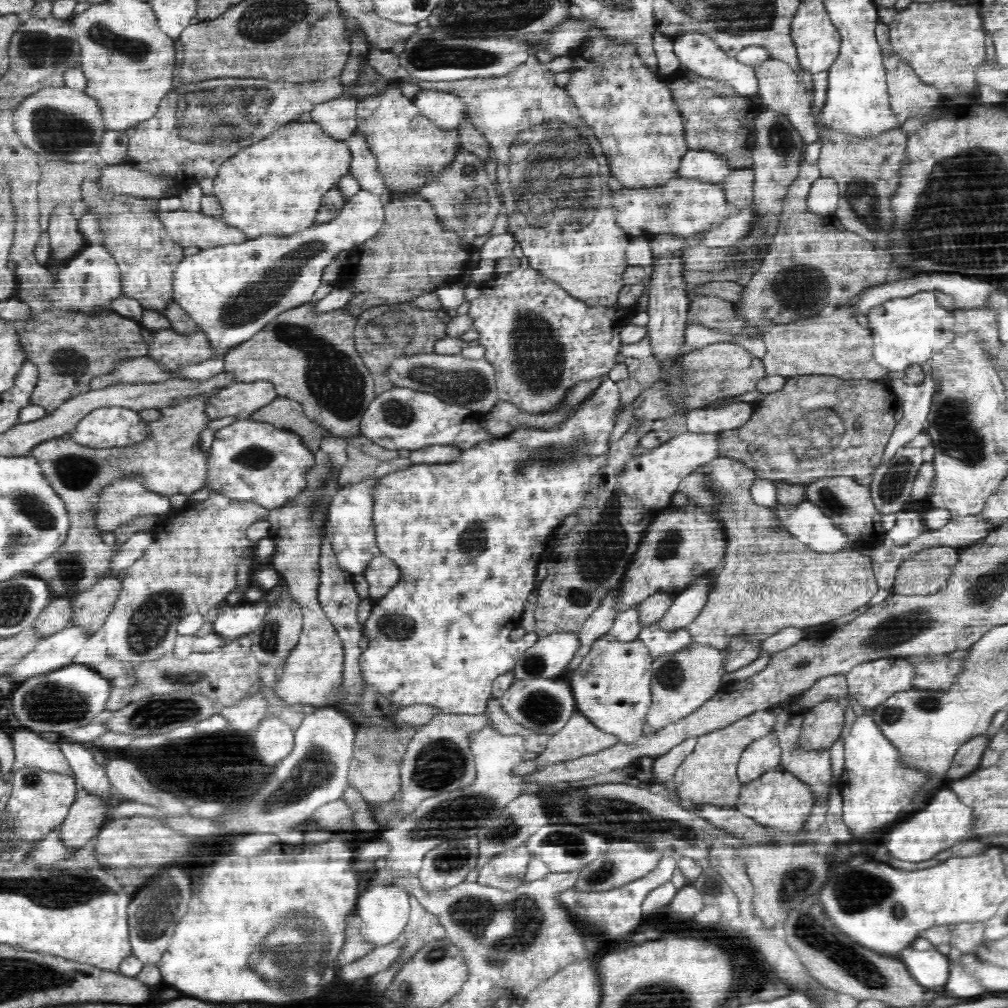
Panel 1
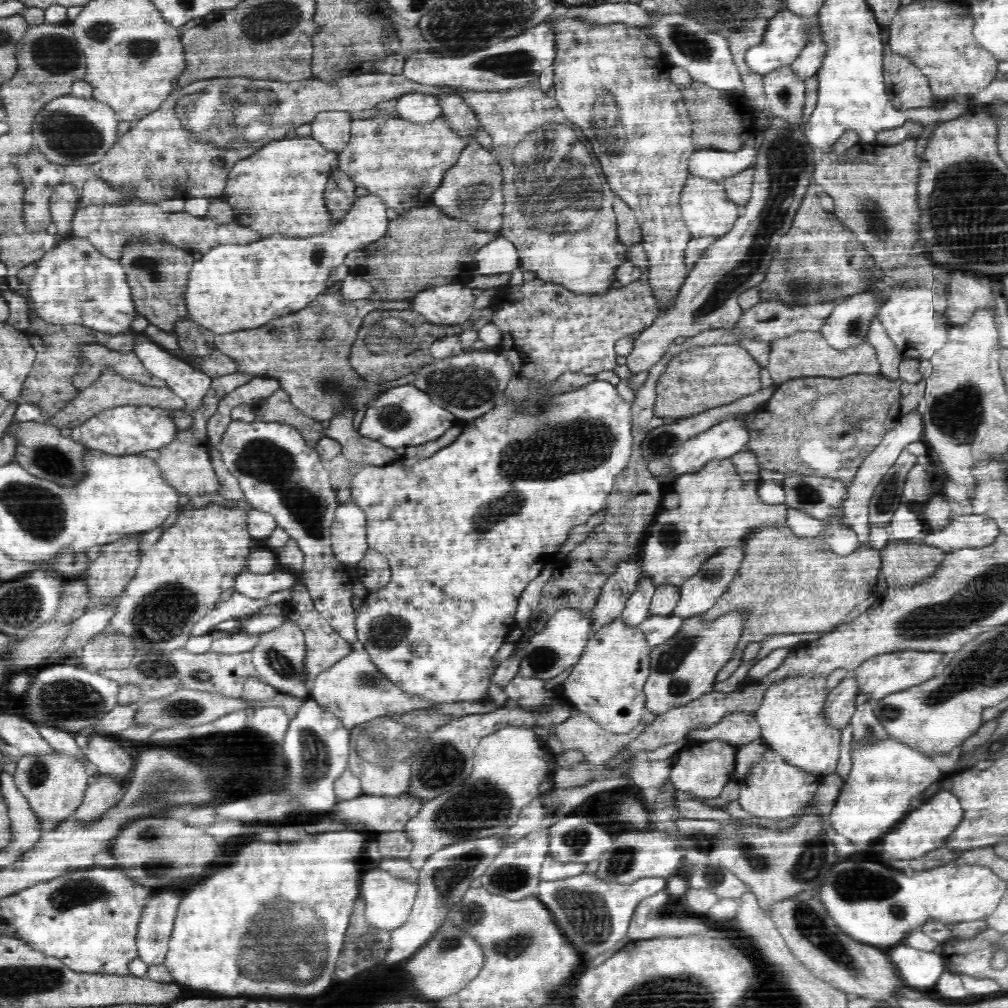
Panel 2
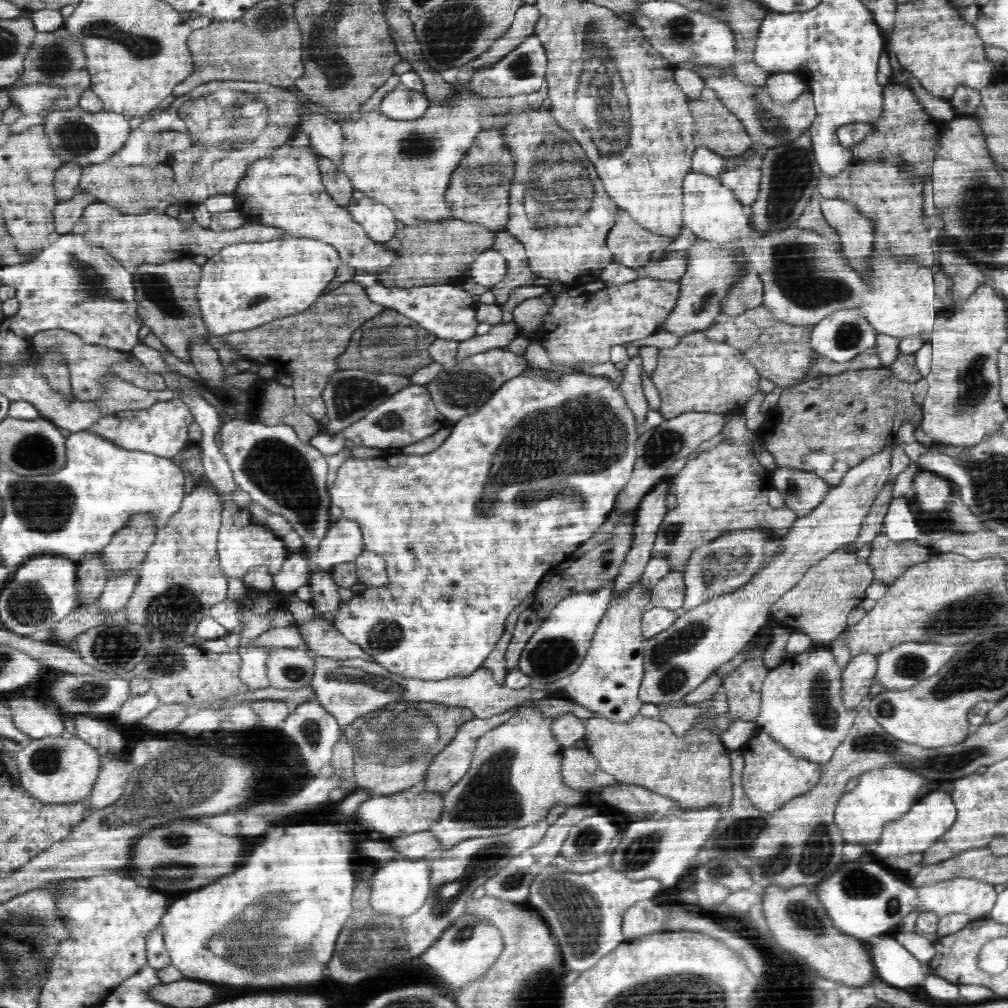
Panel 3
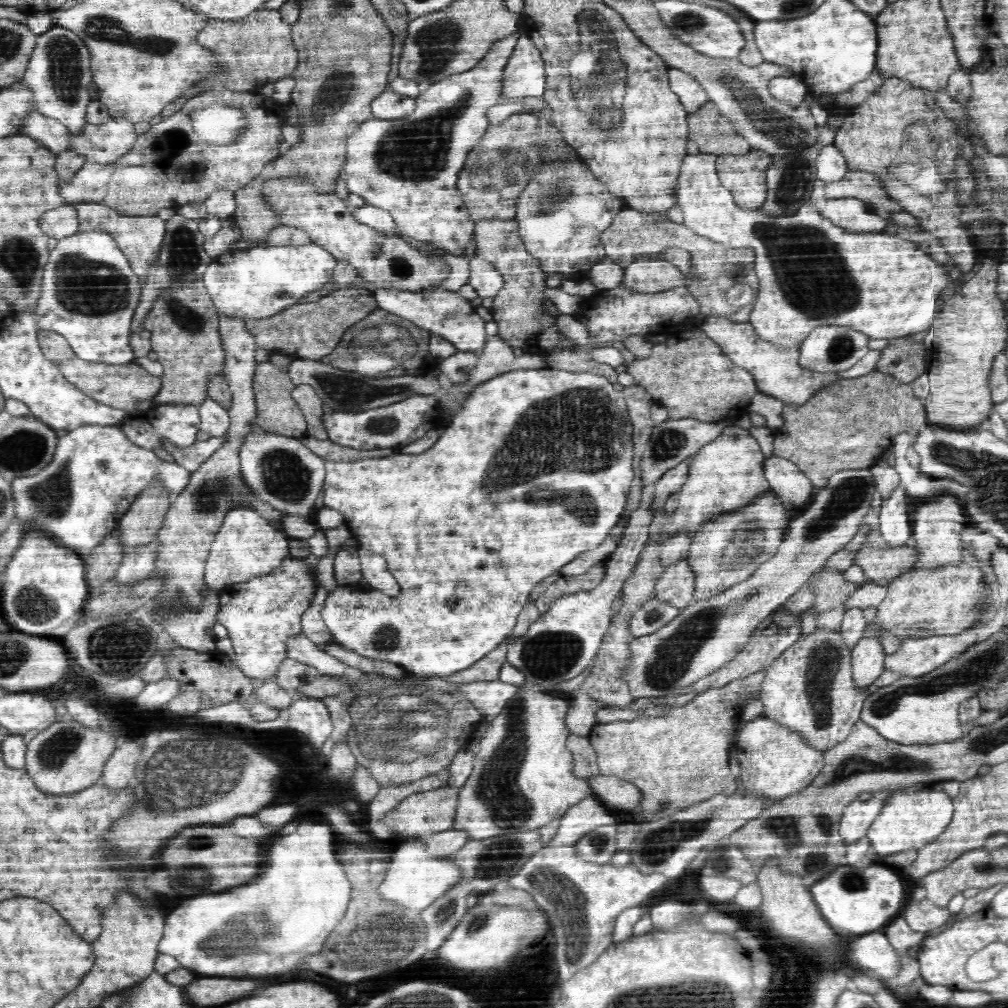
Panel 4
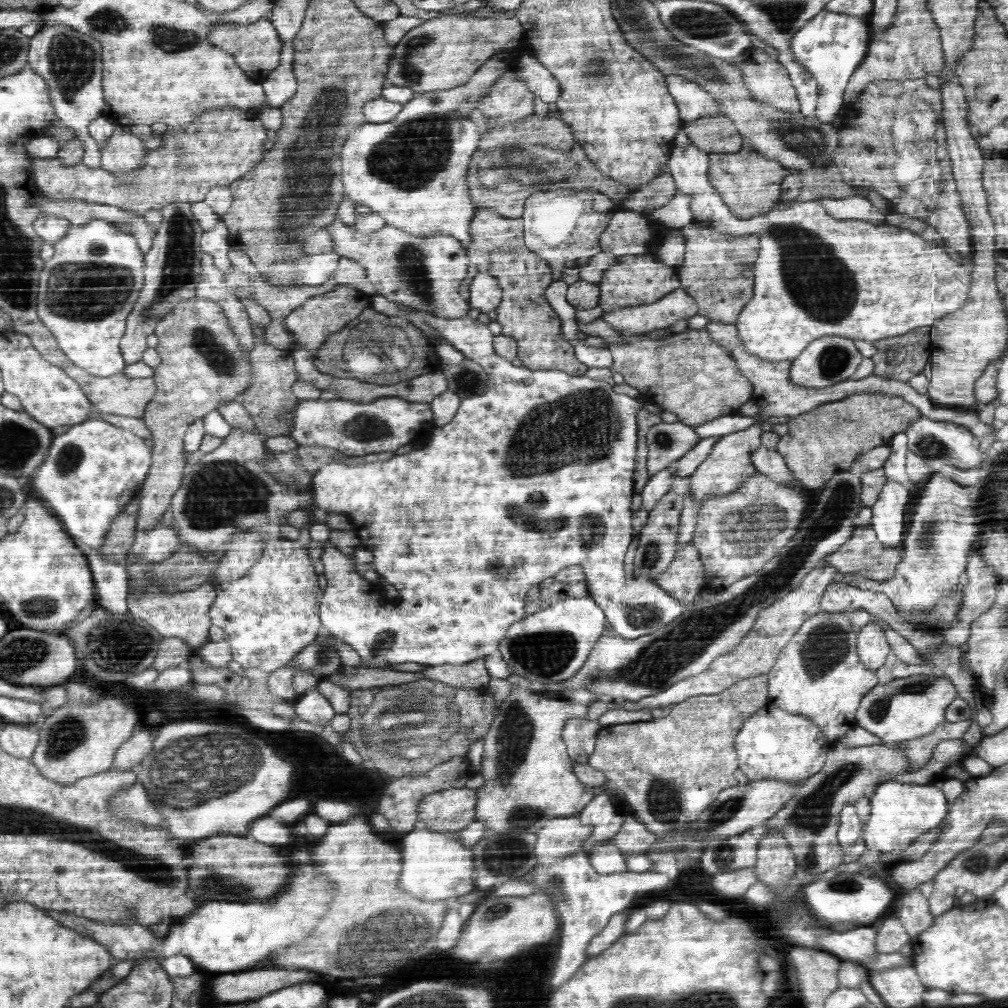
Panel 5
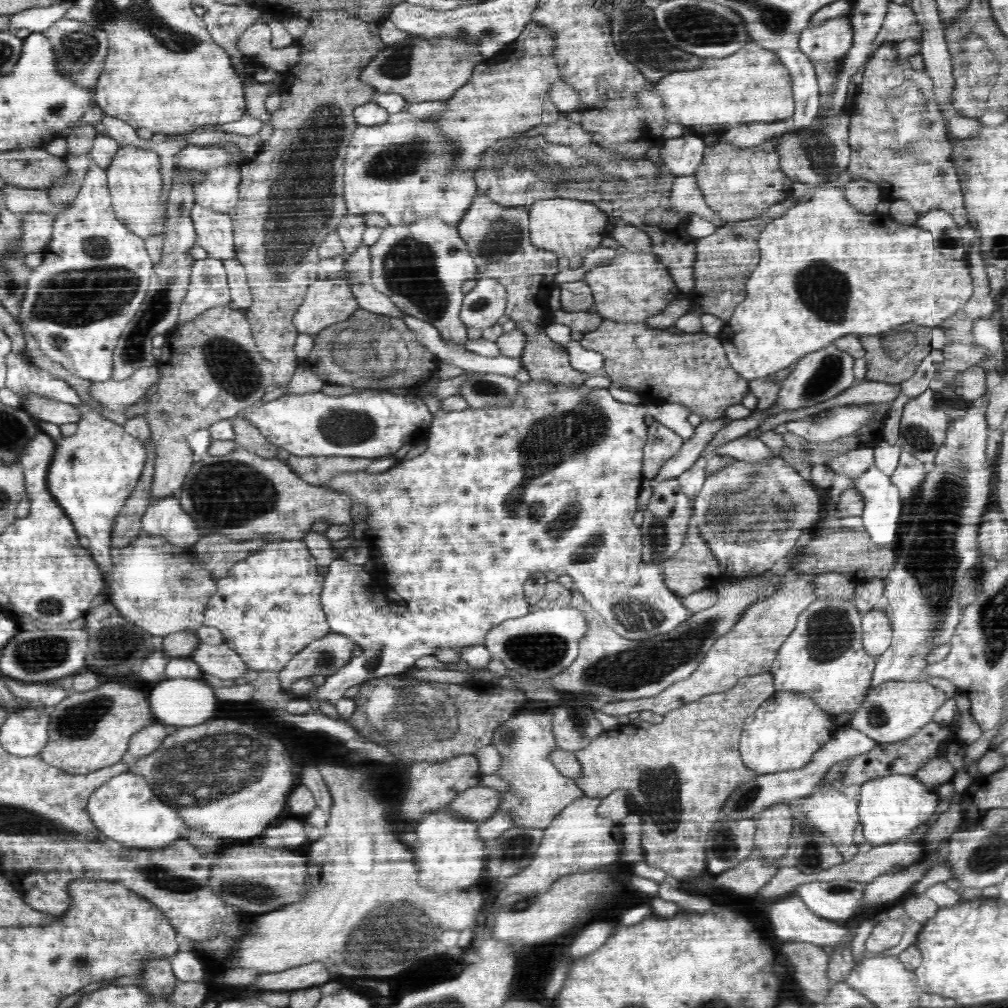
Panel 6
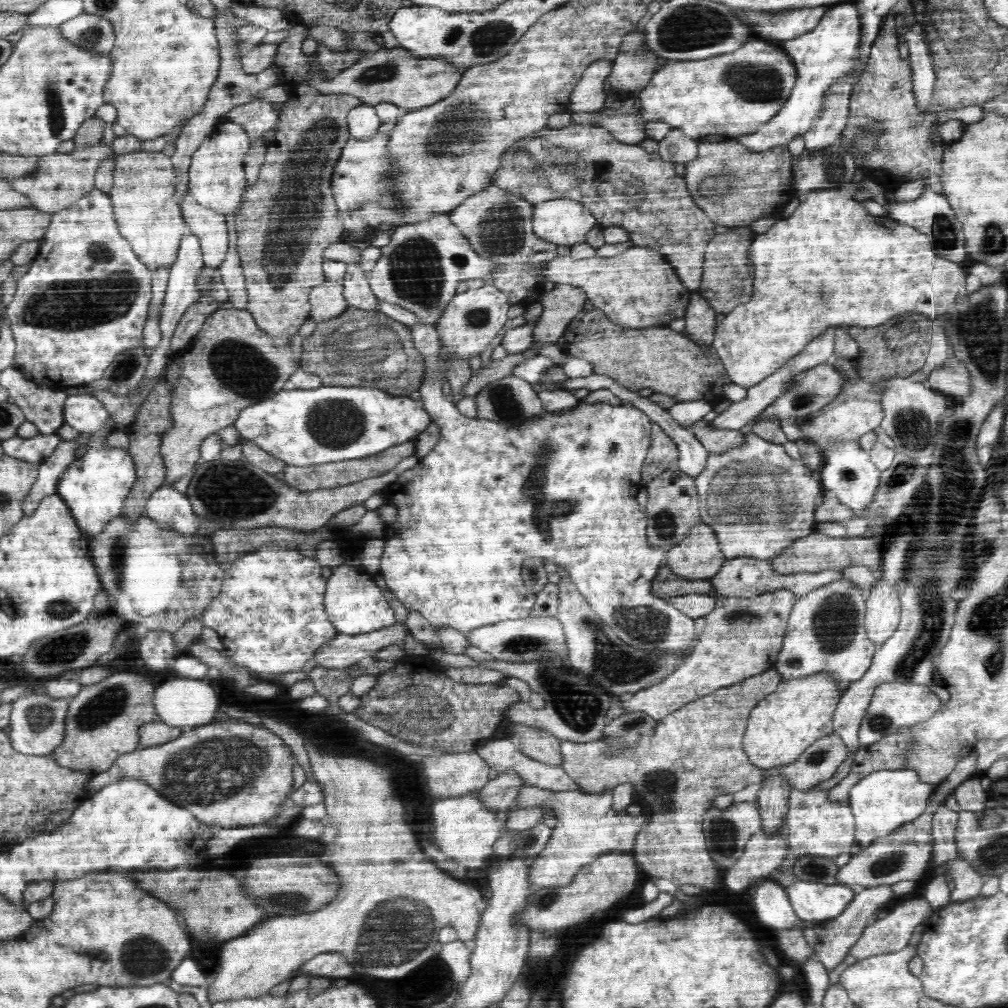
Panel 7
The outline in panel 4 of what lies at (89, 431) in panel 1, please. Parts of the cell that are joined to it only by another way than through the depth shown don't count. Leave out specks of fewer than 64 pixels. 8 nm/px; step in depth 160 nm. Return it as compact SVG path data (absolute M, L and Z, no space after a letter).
M168 403L140 411L136 415L128 415L116 425L126 433L126 438L143 449L153 450L155 446L162 447L169 441L178 448L188 448L197 441L196 434L200 432L201 419L196 406Z

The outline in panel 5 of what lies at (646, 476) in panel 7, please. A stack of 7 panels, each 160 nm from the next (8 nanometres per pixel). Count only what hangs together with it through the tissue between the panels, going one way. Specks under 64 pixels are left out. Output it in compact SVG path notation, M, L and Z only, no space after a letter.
M682 421L655 424L647 434L647 469L651 476L674 464L698 441L692 426Z

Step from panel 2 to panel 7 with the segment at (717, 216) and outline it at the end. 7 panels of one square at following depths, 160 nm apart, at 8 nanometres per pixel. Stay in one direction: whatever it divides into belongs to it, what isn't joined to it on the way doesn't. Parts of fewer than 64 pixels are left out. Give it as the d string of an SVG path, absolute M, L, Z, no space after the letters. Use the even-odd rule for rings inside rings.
M670 129L670 132L658 141L661 158L666 162L689 164L698 158L700 141L684 135L681 129ZM819 189L808 192L807 199L791 216L776 221L768 232L756 235L747 252L747 262L754 269L752 298L725 314L714 333L713 346L730 381L745 389L762 382L820 338L826 329L858 326L878 330L878 326L886 326L886 321L902 313L904 318L894 318L892 326L904 319L936 318L946 315L956 298L966 296L966 270L956 262L936 256L924 234L894 222L886 215L870 215L862 203L842 189Z

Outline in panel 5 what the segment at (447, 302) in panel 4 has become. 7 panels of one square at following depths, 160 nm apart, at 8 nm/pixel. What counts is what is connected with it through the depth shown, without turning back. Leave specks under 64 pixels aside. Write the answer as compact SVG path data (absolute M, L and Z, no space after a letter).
M403 304L400 305L400 307L412 313L420 313L420 315L426 319L427 323L431 327L435 328L445 340L448 340L448 342L450 342L452 346L458 350L458 352L462 352L462 355L466 356L467 360L478 362L478 364L482 366L482 369L487 373L487 386L482 392L480 392L480 394L471 395L466 403L459 408L458 413L454 416L452 421L433 430L429 441L426 441L421 449L422 452L426 452L424 456L428 456L428 458L424 458L424 456L422 456L422 458L400 458L400 456L394 456L392 460L387 460L386 462L372 462L362 464L360 466L350 466L344 462L330 462L327 463L326 466L322 466L322 468L318 470L319 472L314 475L312 491L314 493L316 505L322 508L322 510L330 513L348 512L348 514L352 516L352 520L354 520L353 524L356 524L356 534L360 536L360 540L368 542L366 546L370 546L369 551L373 553L372 564L375 564L377 572L383 578L391 581L397 589L398 596L402 598L402 602L400 602L398 606L394 606L394 610L396 610L396 614L398 614L398 616L376 616L376 614L374 614L374 616L364 616L364 614L362 614L364 610L362 610L360 606L354 606L354 604L352 604L352 606L348 606L346 588L342 588L342 572L334 572L334 560L324 560L324 555L321 555L320 558L318 558L325 566L325 577L327 578L327 586L323 588L322 600L319 608L319 618L326 634L349 644L361 656L361 663L358 666L353 667L353 670L360 670L360 668L369 668L370 670L375 668L378 670L378 668L387 668L386 666L388 666L388 664L402 664L404 662L416 662L427 667L438 666L441 664L464 664L465 662L472 662L477 658L483 658L490 653L494 653L497 651L499 642L505 637L505 634L508 633L509 627L516 625L527 615L525 613L525 598L528 590L532 589L534 585L540 584L540 580L546 580L546 578L550 578L550 576L554 577L558 574L558 572L560 572L560 570L562 570L562 568L572 566L572 564L579 564L582 567L584 572L584 580L586 581L588 587L588 595L592 597L594 602L597 602L597 605L600 606L605 612L606 627L611 627L611 630L613 630L617 635L620 635L622 638L635 639L646 634L652 634L655 630L661 630L662 628L665 628L667 624L670 624L670 622L676 620L676 618L684 612L687 606L680 603L678 599L672 597L672 595L664 591L664 589L661 589L658 583L654 580L650 580L650 577L634 577L634 575L628 576L628 574L626 574L626 570L624 569L624 556L626 556L628 546L632 544L632 537L634 535L634 528L632 528L632 511L630 510L632 510L632 496L635 494L634 466L636 466L636 444L638 442L638 423L636 422L637 415L641 409L644 409L644 411L648 411L648 413L660 418L660 414L662 414L663 409L653 403L639 404L638 400L632 398L631 396L614 392L612 386L602 380L591 380L588 376L568 375L562 370L532 371L524 366L520 366L519 368L518 366L513 366L510 361L506 361L504 358L496 354L493 346L493 339L495 338L494 333L489 329L488 325L486 326L483 323L480 323L480 321L470 318L468 315L464 316L464 318L452 318L452 320L450 320L450 318L438 318L438 316L431 316L431 314L421 314L421 312L417 312L417 310L409 308L409 306L403 306Z

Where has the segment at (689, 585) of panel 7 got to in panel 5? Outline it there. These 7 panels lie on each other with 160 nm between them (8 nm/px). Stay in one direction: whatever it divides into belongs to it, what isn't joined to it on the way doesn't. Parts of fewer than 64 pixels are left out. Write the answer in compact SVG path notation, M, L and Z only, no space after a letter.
M820 566L811 570L790 594L786 593L780 600L773 602L768 608L758 613L757 620L753 624L754 628L746 633L729 653L716 658L704 673L674 683L661 693L640 698L638 702L626 701L618 706L610 706L607 699L599 698L588 705L586 719L598 721L602 714L606 714L612 708L635 711L644 708L662 708L670 704L676 705L690 697L718 694L742 679L767 674L773 668L781 650L790 642L794 634L798 633L801 624L813 614L820 612L820 602L825 590L839 577L840 575L833 566Z

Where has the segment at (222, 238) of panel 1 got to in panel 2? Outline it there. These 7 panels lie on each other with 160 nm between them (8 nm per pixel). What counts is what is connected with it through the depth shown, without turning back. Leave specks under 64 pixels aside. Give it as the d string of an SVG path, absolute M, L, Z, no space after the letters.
M136 200L109 205L93 204L78 208L71 220L70 234L90 241L92 246L102 254L118 261L122 256L122 248L130 238L162 238L165 242L186 251L206 254L208 250L220 244L248 244L262 237L254 230L236 222L220 223L208 216L192 216L186 211L168 213L164 212L158 204Z

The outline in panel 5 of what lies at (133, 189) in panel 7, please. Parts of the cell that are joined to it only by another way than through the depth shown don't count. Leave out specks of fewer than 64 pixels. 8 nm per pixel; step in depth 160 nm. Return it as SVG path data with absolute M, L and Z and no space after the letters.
M115 126L111 138L100 148L101 167L112 174L142 166L145 144L123 126Z

